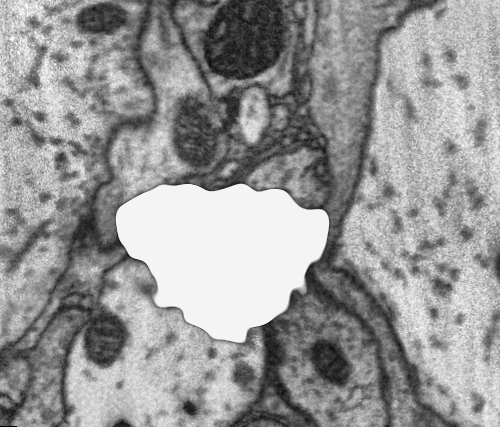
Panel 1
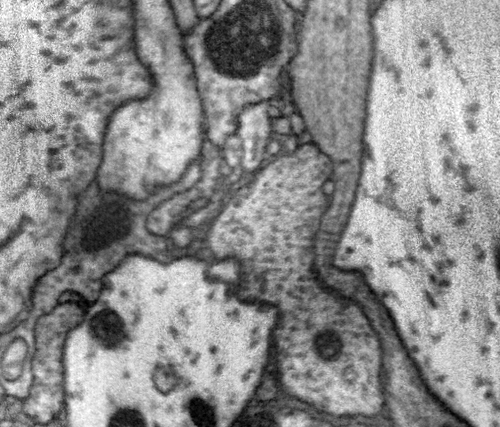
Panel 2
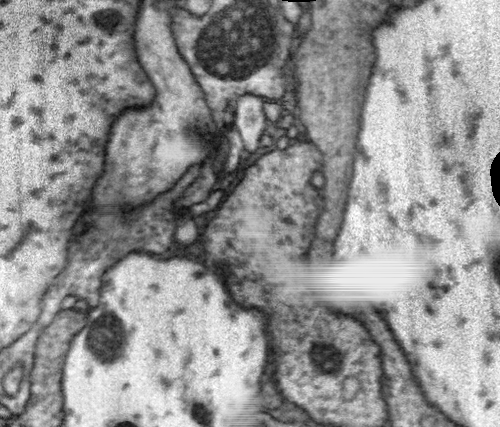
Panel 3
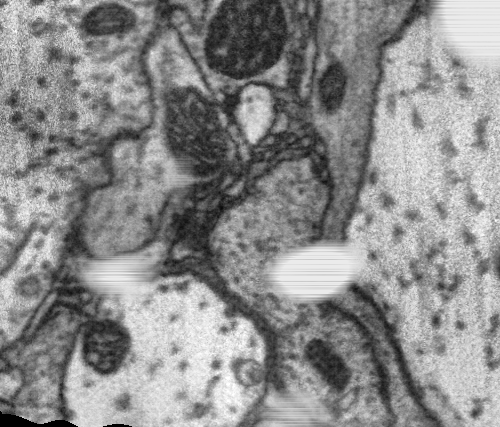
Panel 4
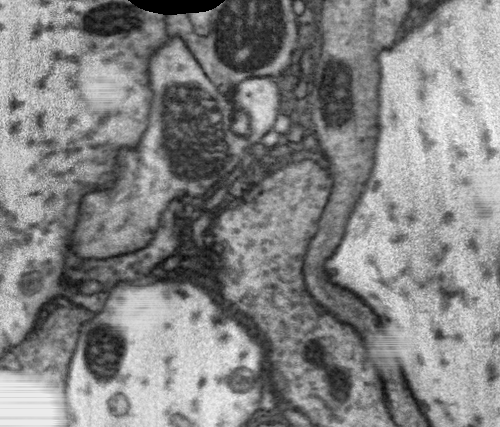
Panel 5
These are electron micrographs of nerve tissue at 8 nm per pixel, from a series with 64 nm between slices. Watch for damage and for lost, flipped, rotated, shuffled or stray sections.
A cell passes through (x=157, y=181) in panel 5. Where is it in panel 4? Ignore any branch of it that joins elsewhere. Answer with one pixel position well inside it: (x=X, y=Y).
(x=187, y=146)

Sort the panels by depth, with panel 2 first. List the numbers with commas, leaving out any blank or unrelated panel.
2, 3, 1, 4, 5

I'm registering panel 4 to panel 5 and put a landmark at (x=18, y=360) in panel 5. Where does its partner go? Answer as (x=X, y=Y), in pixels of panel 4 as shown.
(x=14, y=365)

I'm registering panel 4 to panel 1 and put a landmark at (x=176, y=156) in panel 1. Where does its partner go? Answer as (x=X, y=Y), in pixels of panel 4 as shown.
(x=175, y=155)

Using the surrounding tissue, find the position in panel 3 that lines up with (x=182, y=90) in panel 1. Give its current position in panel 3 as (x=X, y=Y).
(x=181, y=90)

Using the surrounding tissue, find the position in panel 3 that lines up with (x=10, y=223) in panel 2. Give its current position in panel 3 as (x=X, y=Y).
(x=13, y=231)

